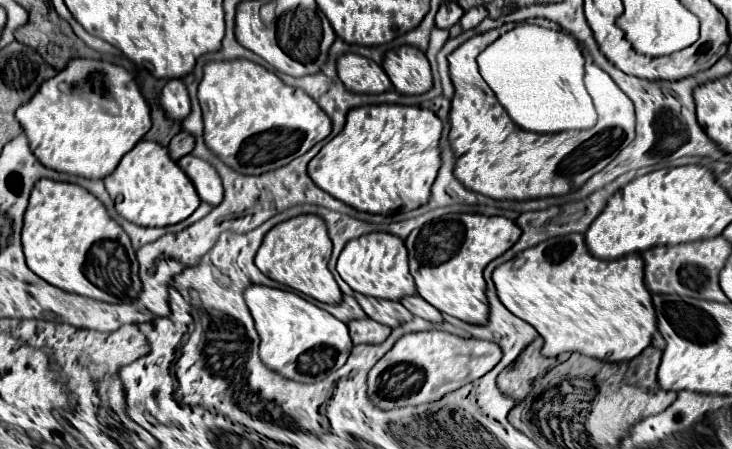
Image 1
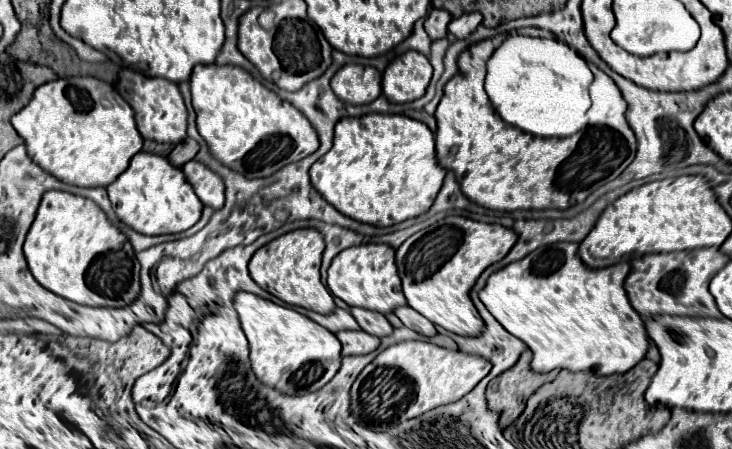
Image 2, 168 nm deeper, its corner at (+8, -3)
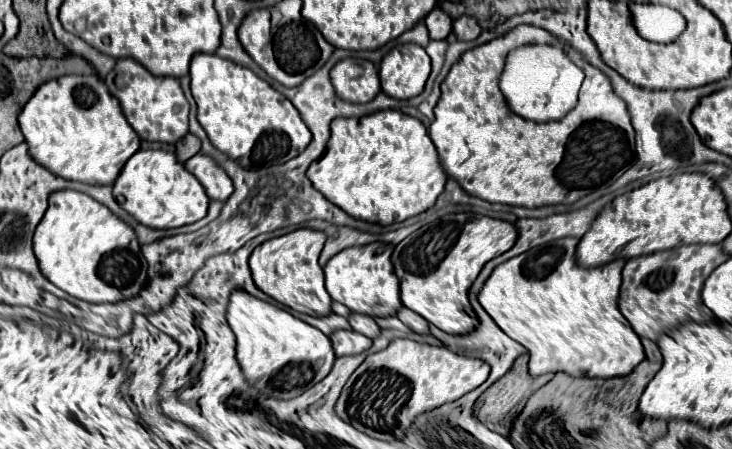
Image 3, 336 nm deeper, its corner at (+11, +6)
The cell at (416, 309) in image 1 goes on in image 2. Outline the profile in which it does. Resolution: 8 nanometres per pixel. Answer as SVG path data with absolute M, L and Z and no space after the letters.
M410 306L396 308L396 310L394 310L394 314L402 320L402 324L404 324L404 326L408 326L408 328L412 328L412 330L416 330L416 332L424 334L426 338L436 336L436 328L434 328L434 324L432 324L430 320L426 320L422 314L418 314L416 310L412 310Z

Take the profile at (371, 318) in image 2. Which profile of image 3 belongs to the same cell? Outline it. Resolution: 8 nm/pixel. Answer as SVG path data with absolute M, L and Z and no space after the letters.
M351 313L351 315L349 315L349 323L351 323L351 327L353 327L357 333L363 333L363 335L367 335L367 337L371 337L371 339L375 339L375 337L381 333L381 327L379 327L379 325L375 323L375 319L369 317L369 315Z

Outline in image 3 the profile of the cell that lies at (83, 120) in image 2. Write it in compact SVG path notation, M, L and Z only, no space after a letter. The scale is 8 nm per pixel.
M63 75L39 85L19 113L19 127L29 145L29 153L37 163L63 179L89 185L113 185L125 161L139 151L141 145L141 139L127 123L117 97L109 93L107 85L97 75Z

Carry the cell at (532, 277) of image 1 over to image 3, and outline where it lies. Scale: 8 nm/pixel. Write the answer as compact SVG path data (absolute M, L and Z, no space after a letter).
M565 237L551 241L547 245L535 247L527 253L521 253L493 269L483 289L479 291L479 303L493 317L493 321L517 343L521 343L529 355L529 373L557 373L565 371L573 377L589 375L589 377L615 377L627 375L637 363L645 359L645 351L639 335L621 315L617 299L621 285L621 269L625 265L623 259L615 259L613 263L585 269L575 261L575 245L579 239Z

